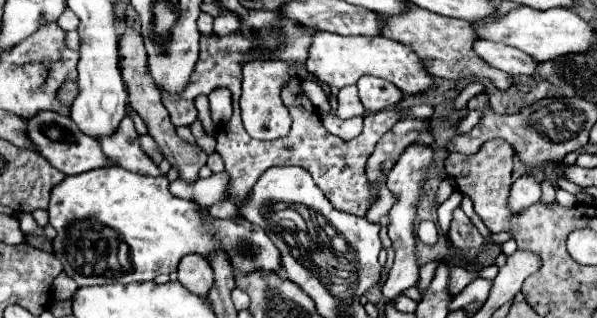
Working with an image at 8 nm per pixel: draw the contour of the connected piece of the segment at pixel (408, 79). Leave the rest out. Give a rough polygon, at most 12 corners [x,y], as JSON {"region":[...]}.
{"region":[[317,32],[307,70],[327,86],[365,74],[403,94],[435,84],[409,46]]}

